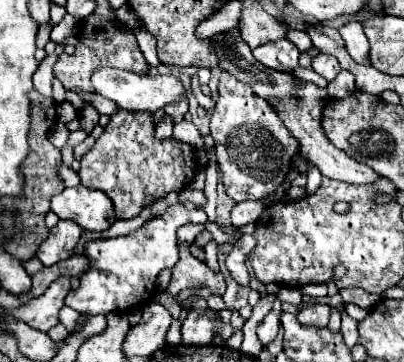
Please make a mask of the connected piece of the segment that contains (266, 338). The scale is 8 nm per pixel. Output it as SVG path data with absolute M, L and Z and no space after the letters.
M276 300L274 308L272 308L272 310L264 316L264 320L258 324L258 340L260 340L264 346L268 346L268 344L276 338L278 328L280 328L280 314L282 314L280 302Z

